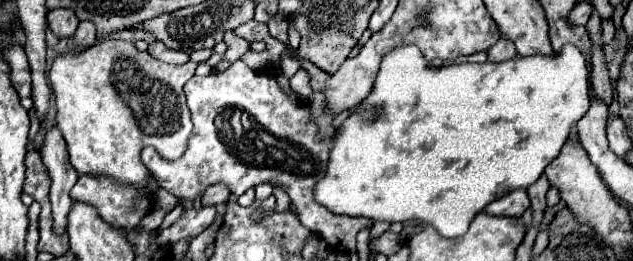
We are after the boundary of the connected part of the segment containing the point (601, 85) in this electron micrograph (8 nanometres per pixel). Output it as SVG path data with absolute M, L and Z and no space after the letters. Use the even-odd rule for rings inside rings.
M593 46L591 52L591 66L593 66L593 90L595 96L599 96L605 104L611 104L613 98L613 88L611 88L611 80L609 80L609 72L607 72L607 64L605 64L605 56L603 50L599 46Z

